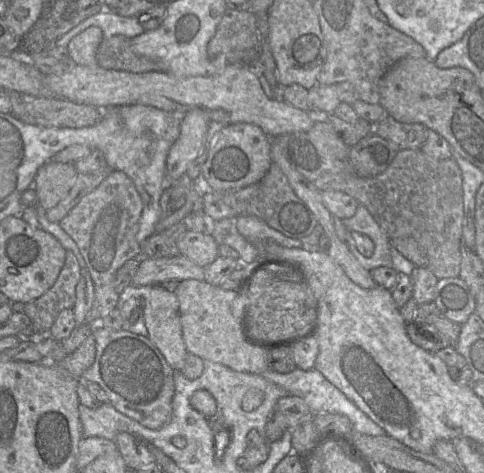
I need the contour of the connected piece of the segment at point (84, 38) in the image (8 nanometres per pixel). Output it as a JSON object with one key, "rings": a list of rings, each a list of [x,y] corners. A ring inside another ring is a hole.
{"rings":[[[89,26],[76,34],[67,45],[69,60],[84,66],[96,66],[97,50],[103,39],[103,32],[98,26]]]}

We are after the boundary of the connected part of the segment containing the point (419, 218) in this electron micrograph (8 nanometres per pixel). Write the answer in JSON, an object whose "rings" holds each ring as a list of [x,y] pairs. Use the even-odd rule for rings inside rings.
{"rings":[[[314,122],[313,126],[304,132],[294,132],[279,135],[274,138],[275,141],[282,147],[284,156],[288,159],[291,165],[301,173],[307,180],[309,180],[314,186],[316,186],[320,191],[341,191],[348,194],[357,200],[359,204],[364,205],[368,211],[371,213],[373,218],[379,224],[381,229],[386,233],[388,238],[395,239],[400,237],[412,237],[414,238],[419,246],[426,252],[428,258],[428,268],[436,278],[457,278],[460,275],[461,268],[461,247],[462,247],[462,230],[463,230],[463,217],[464,217],[464,203],[463,203],[463,190],[462,190],[462,174],[461,169],[458,166],[457,162],[453,158],[448,158],[444,160],[434,159],[426,155],[420,148],[418,149],[404,149],[400,150],[388,168],[381,174],[374,177],[359,177],[354,172],[354,169],[349,161],[349,151],[350,148],[346,145],[343,140],[339,137],[337,132],[334,130],[332,125],[329,122]]]}

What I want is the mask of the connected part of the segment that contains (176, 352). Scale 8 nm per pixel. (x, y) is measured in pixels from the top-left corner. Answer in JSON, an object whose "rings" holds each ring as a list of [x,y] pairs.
{"rings":[[[141,286],[147,287],[145,293],[145,300],[143,303],[143,317],[145,326],[148,331],[149,340],[158,348],[164,356],[166,362],[174,369],[174,371],[181,371],[185,365],[187,350],[182,337],[182,329],[179,315],[179,302],[176,294],[161,286]]]}

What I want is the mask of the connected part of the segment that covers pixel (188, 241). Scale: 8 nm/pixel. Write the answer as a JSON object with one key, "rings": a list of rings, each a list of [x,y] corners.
{"rings":[[[187,230],[178,241],[178,251],[200,267],[206,267],[219,255],[218,245],[208,232]]]}

